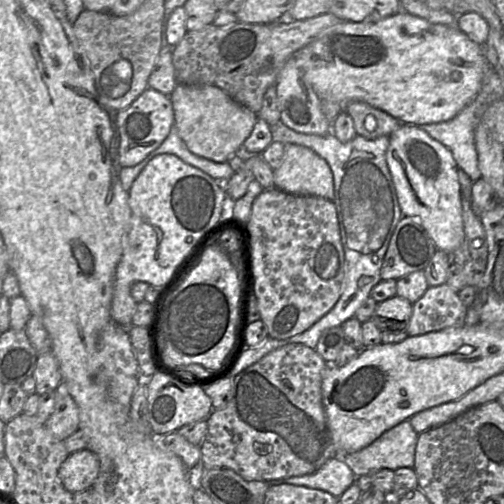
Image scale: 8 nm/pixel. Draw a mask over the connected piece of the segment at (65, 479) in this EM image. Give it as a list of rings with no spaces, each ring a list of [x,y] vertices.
[[[84,449],[68,455],[59,467],[58,477],[66,490],[77,493],[92,487],[99,469],[97,455]]]

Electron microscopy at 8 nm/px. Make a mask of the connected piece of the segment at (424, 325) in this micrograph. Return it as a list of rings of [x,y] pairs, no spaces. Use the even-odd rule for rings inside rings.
[[[449,285],[429,286],[413,303],[406,332],[408,336],[417,336],[449,327],[461,327],[465,325],[467,312],[468,307]]]

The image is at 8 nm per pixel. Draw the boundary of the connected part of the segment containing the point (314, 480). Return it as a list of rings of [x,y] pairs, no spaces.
[[[331,458],[312,474],[271,480],[269,483],[271,486],[293,484],[320,489],[339,499],[356,479],[355,474],[342,459]]]

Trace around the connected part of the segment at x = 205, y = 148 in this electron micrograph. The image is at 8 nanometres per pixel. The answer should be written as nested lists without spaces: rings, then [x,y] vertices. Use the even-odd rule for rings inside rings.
[[[178,83],[170,95],[178,135],[193,154],[216,162],[227,162],[250,136],[258,114],[240,104],[224,90],[212,85]]]

